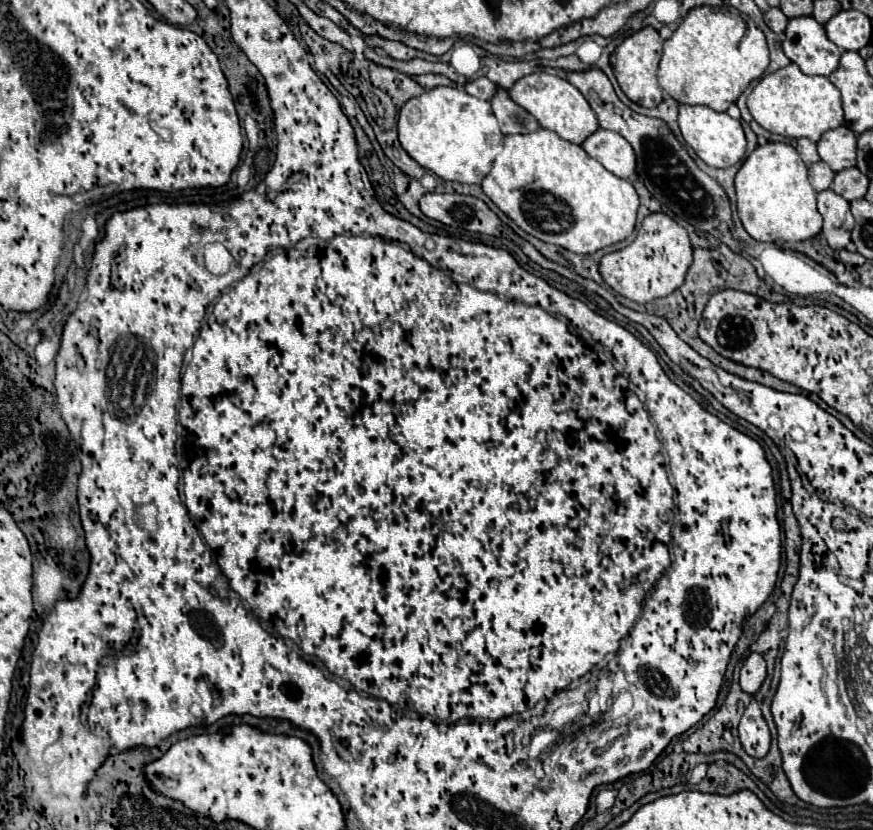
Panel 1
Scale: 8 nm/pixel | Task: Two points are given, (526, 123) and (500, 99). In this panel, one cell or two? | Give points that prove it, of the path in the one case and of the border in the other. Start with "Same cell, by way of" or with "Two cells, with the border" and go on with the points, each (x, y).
Same cell, by way of (513, 111)

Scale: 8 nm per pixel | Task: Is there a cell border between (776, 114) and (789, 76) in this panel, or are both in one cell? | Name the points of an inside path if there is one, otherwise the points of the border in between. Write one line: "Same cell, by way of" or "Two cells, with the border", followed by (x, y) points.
Same cell, by way of (773, 115)

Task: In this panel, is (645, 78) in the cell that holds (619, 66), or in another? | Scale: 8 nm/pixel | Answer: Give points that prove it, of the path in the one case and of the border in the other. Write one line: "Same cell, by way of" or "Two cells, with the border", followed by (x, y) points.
Same cell, by way of (645, 72)

